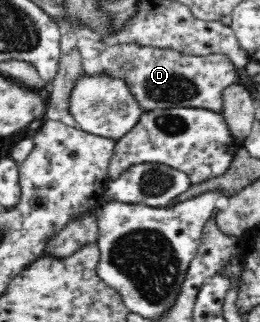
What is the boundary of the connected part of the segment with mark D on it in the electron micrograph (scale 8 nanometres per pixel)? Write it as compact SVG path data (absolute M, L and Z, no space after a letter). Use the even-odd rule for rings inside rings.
M81 36L76 47L79 48L84 73L99 75L109 73L113 77L121 77L129 86L131 93L145 109L171 109L174 107L194 107L207 109L215 113L222 113L222 93L226 87L240 83L240 76L234 63L225 54L211 54L206 56L187 55L174 49L159 49L143 47L137 44L107 44L100 40L91 40Z

